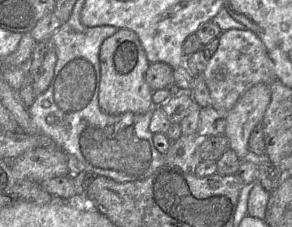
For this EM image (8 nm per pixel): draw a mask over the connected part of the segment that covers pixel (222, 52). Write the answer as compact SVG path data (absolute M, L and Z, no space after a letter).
M229 29L219 35L219 45L208 59L202 74L209 89L211 107L227 114L239 98L259 83L271 84L276 78L274 63L262 40L249 29Z

